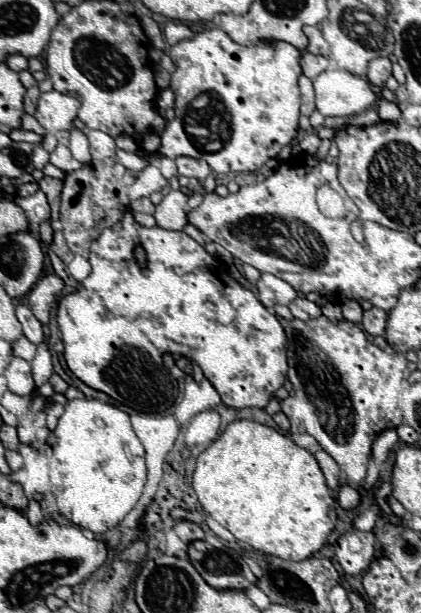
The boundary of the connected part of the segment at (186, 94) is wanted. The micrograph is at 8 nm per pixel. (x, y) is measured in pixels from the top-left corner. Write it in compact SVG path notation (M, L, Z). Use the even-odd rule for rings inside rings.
M219 27L197 33L193 39L173 45L169 57L175 65L175 71L171 73L171 89L175 93L175 117L167 121L157 153L139 149L137 155L145 159L177 159L183 155L203 159L215 173L257 171L261 165L265 165L267 159L277 157L277 153L291 143L299 129L299 55L301 51L297 51L289 43L259 43L255 47L237 45Z

